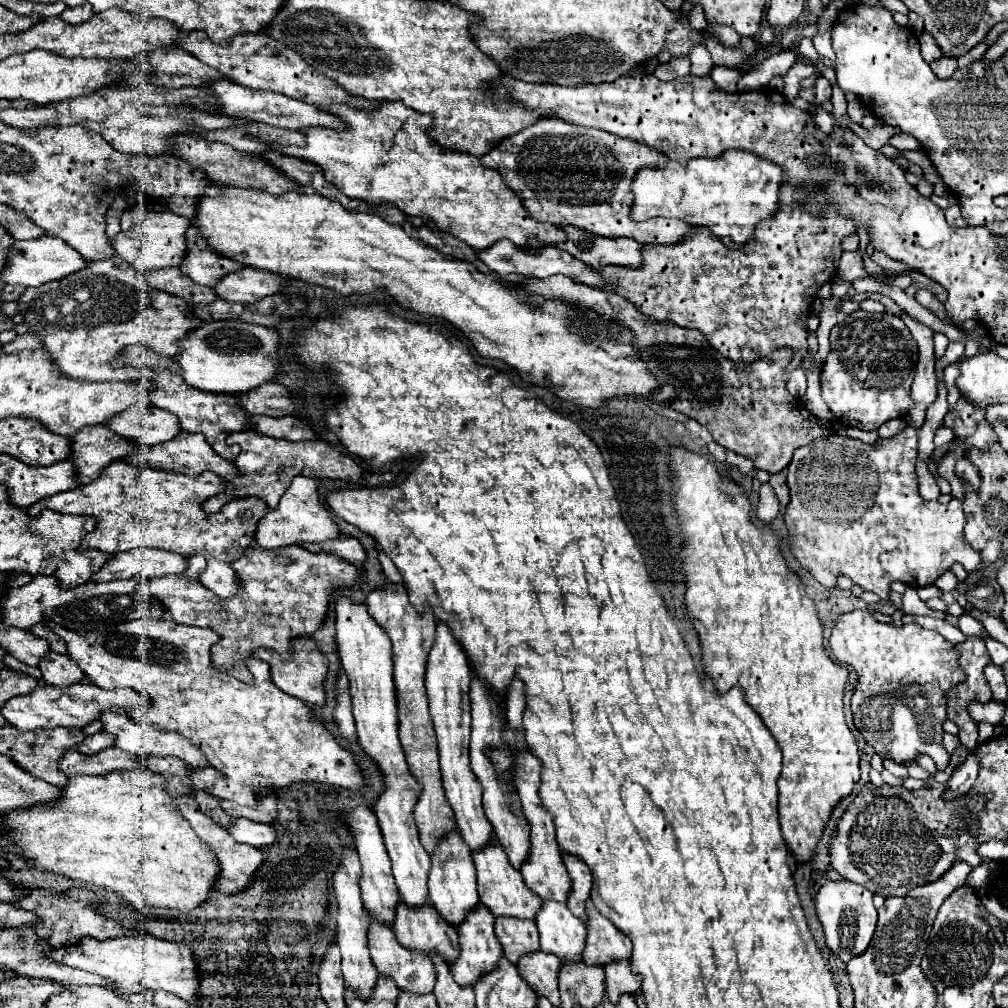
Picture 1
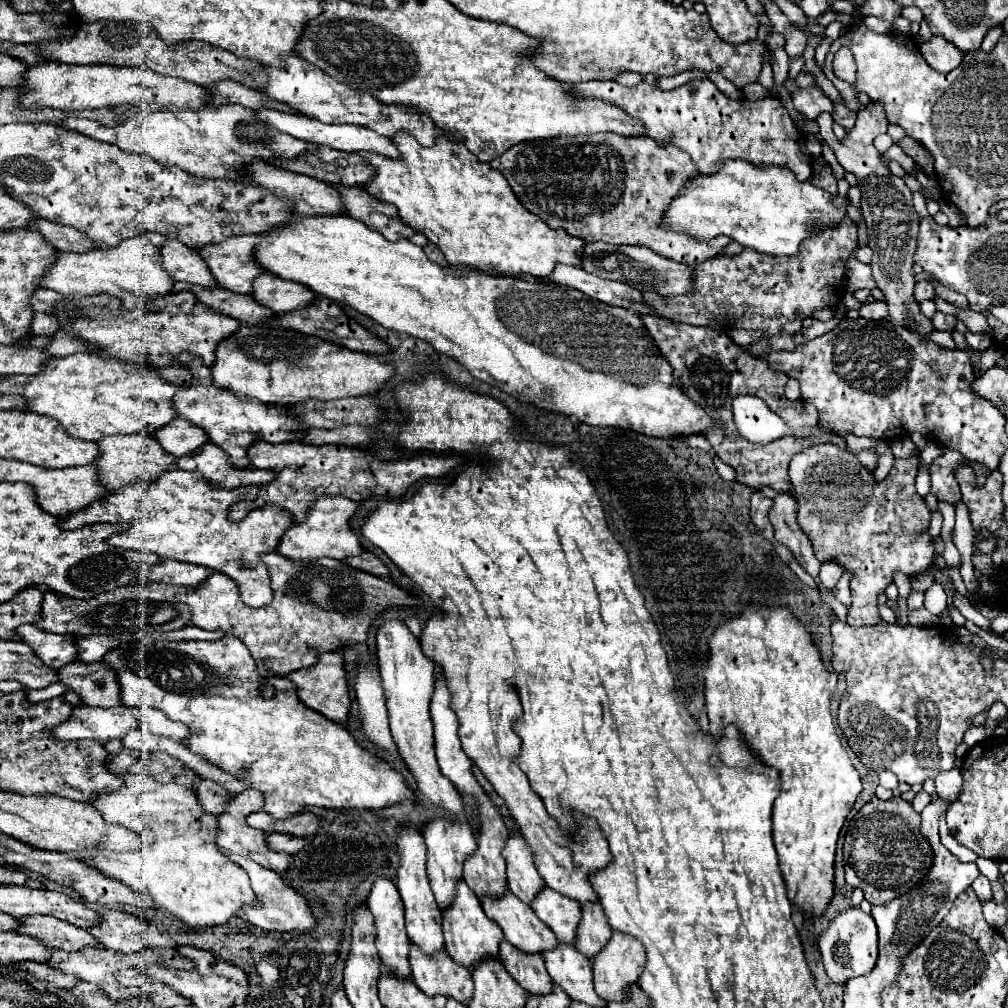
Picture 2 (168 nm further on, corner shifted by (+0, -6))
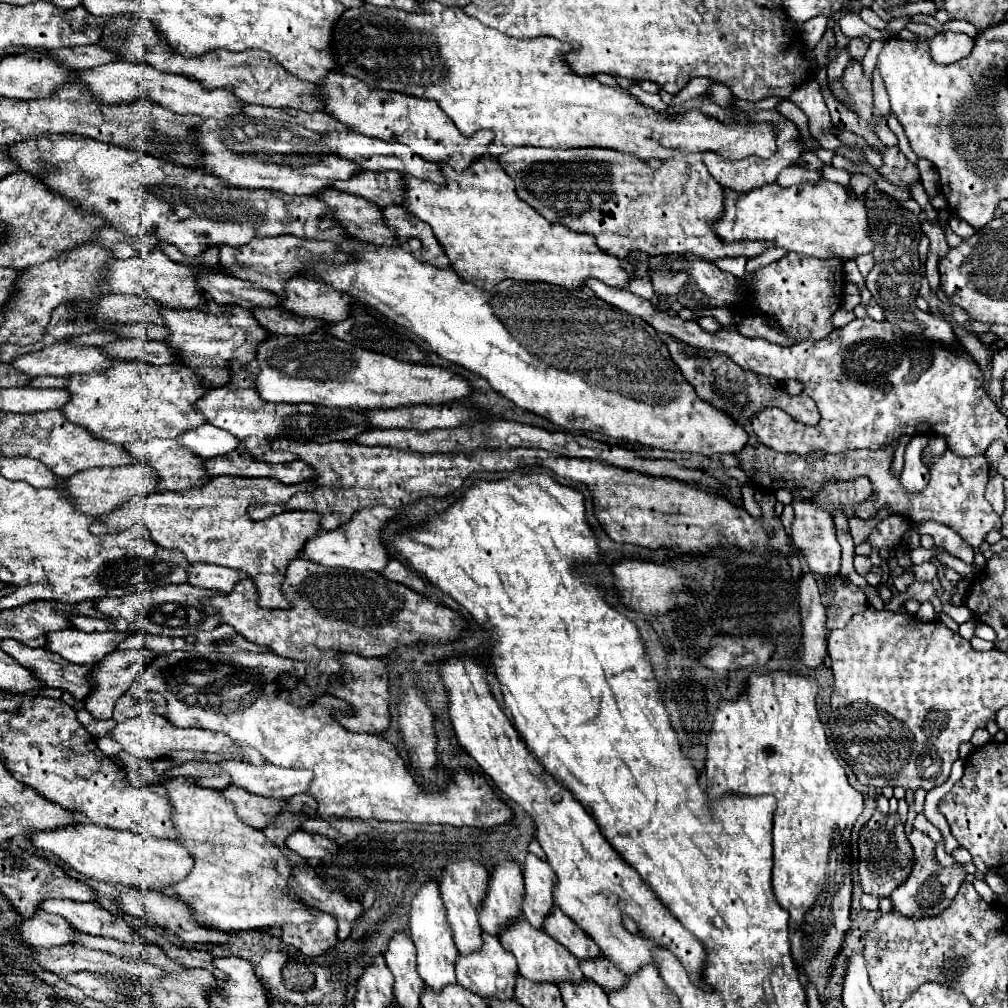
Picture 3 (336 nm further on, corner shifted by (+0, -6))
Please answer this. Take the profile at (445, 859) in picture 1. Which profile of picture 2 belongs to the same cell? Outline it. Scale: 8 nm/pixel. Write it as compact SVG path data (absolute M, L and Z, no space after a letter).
M462 878L456 882L454 900L442 910L442 930L444 930L448 954L466 968L472 968L476 962L480 962L486 956L498 956L498 944L504 938L502 930L492 920L488 920L478 896Z

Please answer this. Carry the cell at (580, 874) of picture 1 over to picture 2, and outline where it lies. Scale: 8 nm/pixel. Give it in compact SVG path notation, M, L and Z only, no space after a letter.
M586 902L576 930L576 948L582 948L582 952L592 958L608 942L608 932L612 932L612 928L606 924L600 902Z

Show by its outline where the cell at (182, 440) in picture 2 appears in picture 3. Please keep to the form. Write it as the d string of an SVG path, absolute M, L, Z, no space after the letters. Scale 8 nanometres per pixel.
M204 424L192 432L186 432L186 436L180 436L178 442L202 458L224 456L224 454L230 454L240 448L238 438L234 438L230 432L220 430L212 424Z

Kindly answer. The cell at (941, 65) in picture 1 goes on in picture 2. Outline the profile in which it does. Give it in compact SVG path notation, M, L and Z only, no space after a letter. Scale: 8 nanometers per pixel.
M934 36L930 42L920 42L924 60L938 72L952 72L962 62L962 52L942 36Z

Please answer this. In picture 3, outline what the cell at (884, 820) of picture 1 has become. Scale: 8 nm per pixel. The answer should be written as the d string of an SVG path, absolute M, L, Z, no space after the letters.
M874 812L870 822L860 832L860 884L866 894L876 894L878 898L890 896L894 888L898 888L912 872L912 846L904 834L904 824L896 814L882 816Z

